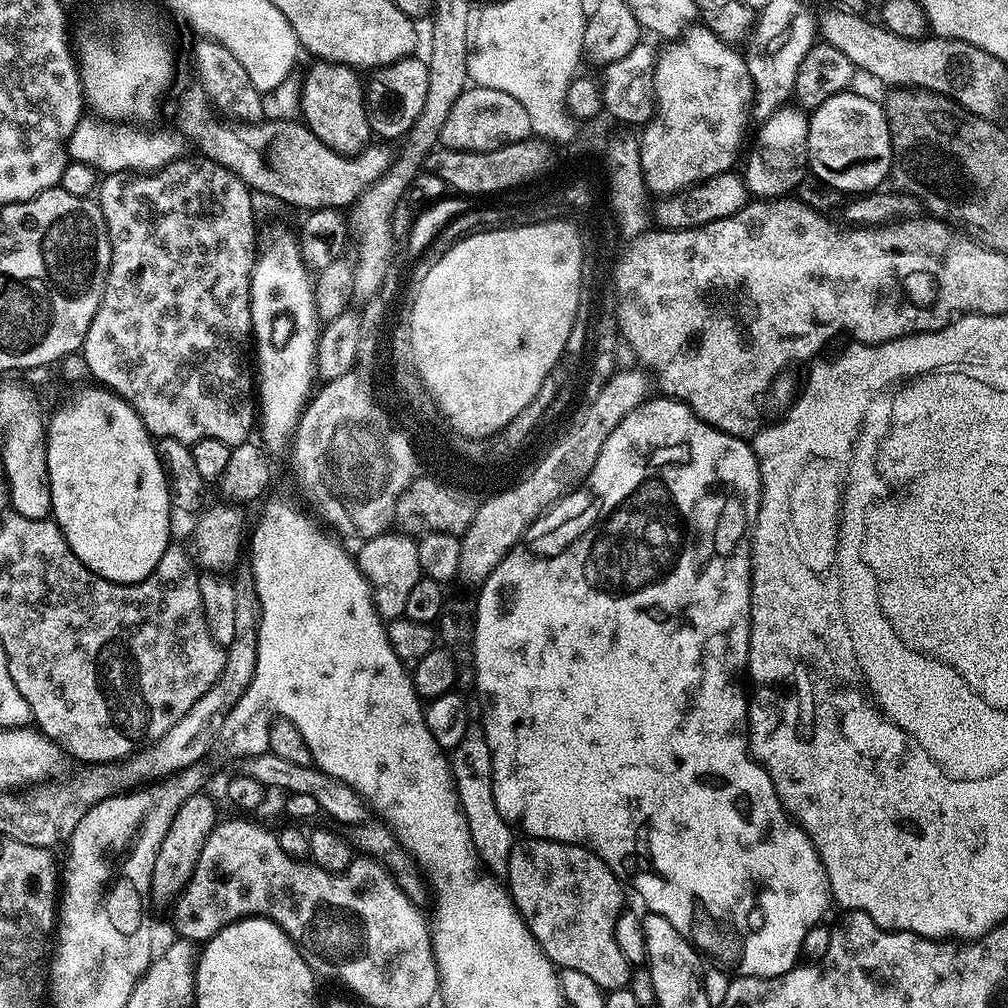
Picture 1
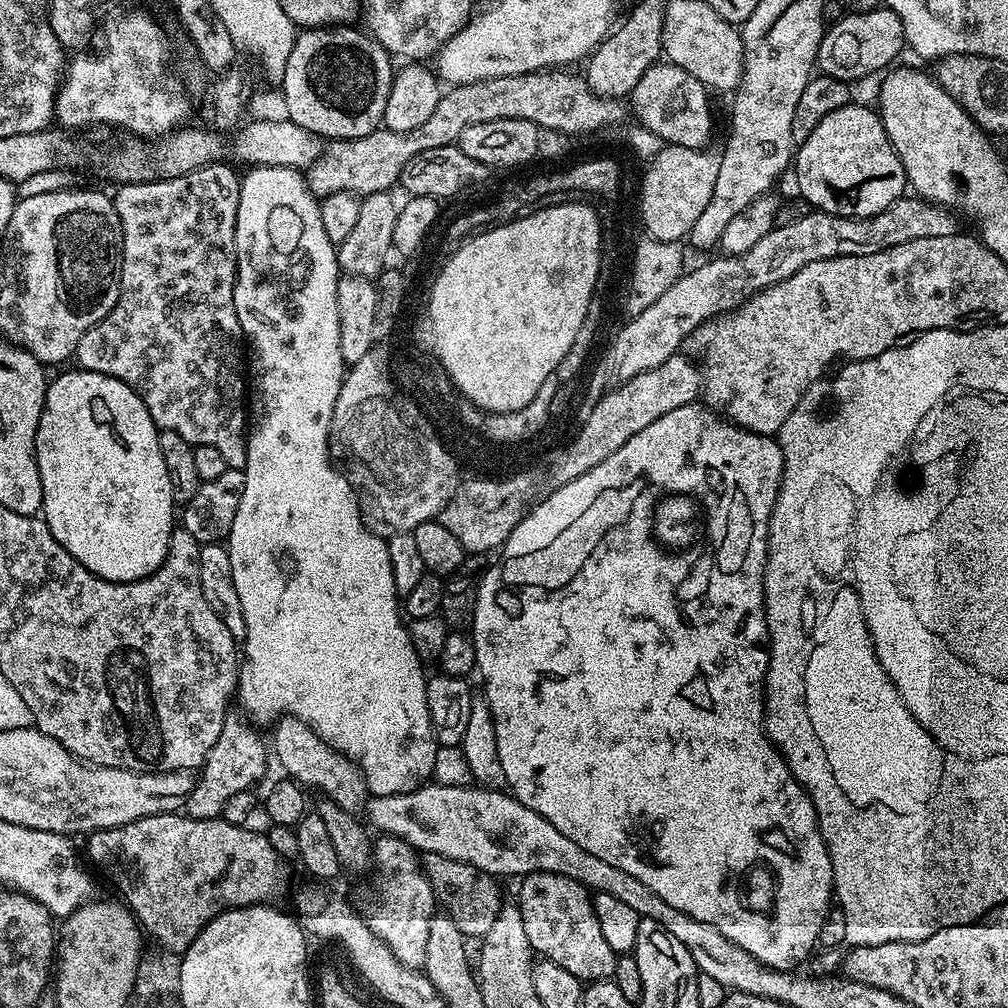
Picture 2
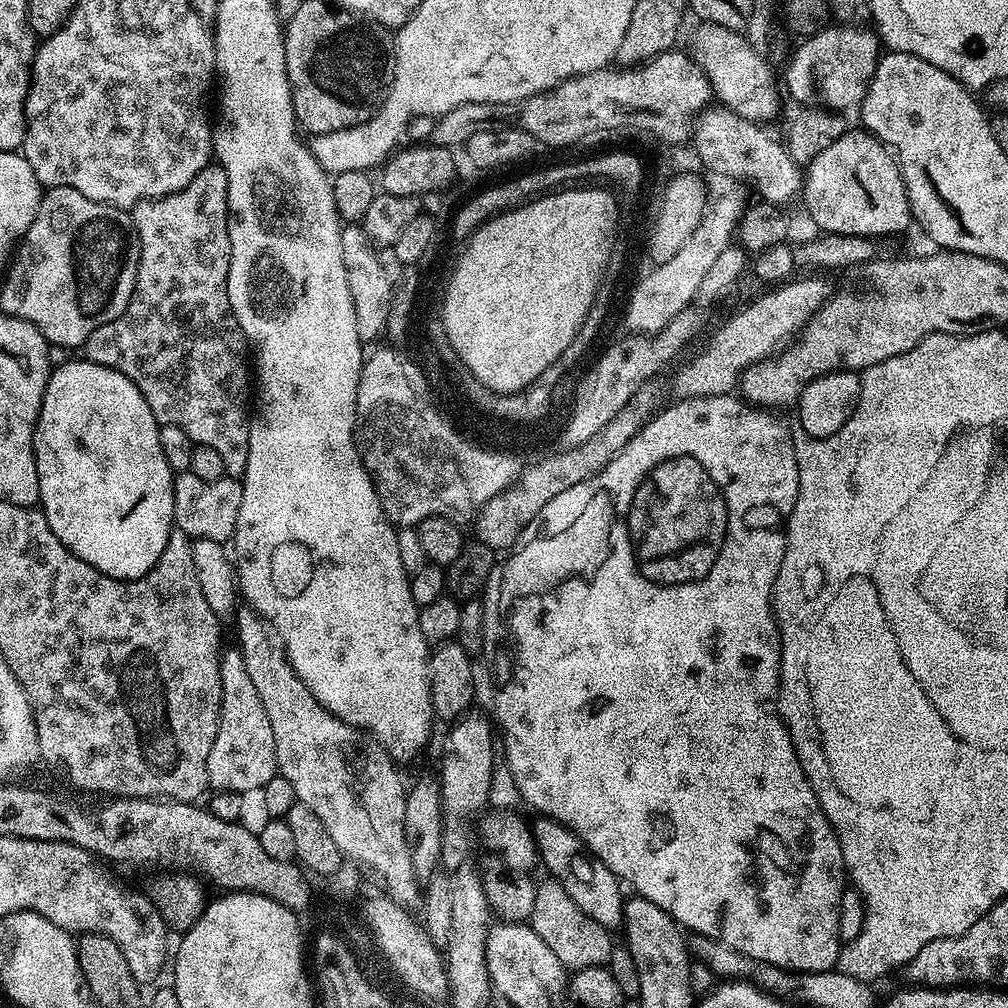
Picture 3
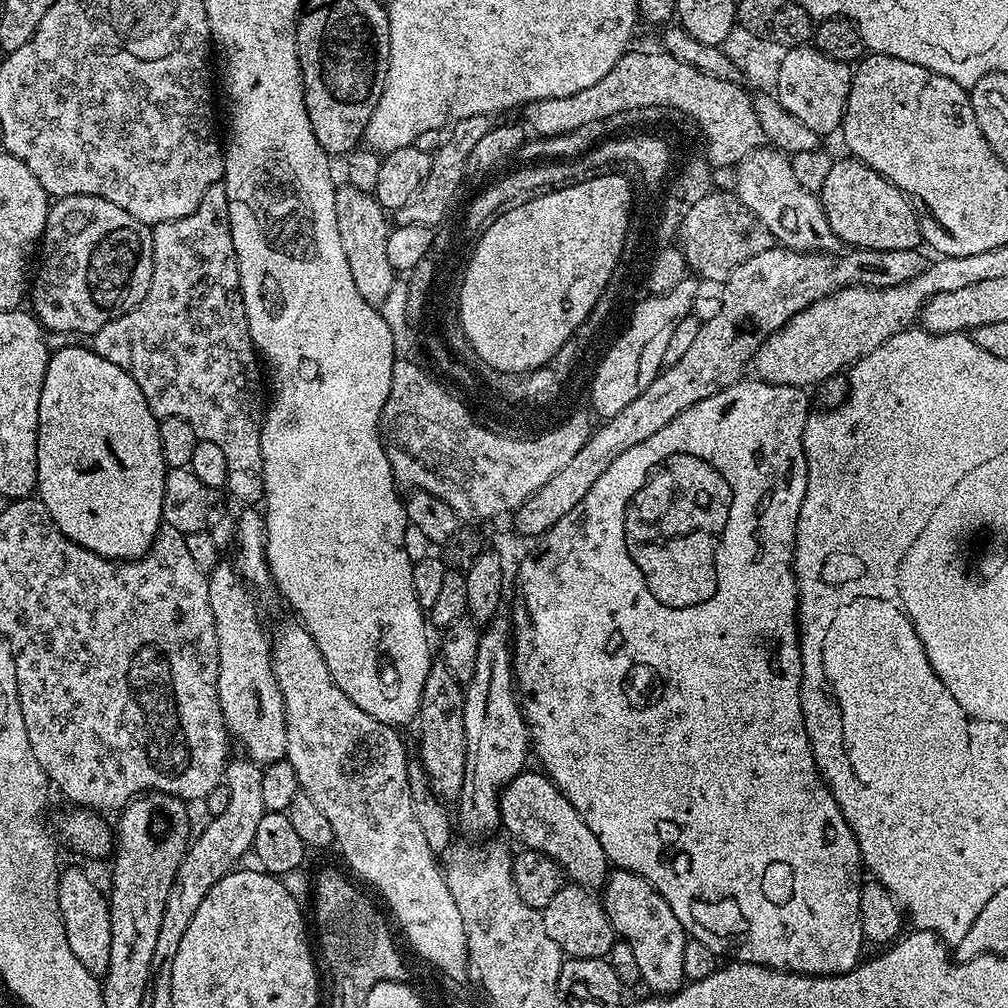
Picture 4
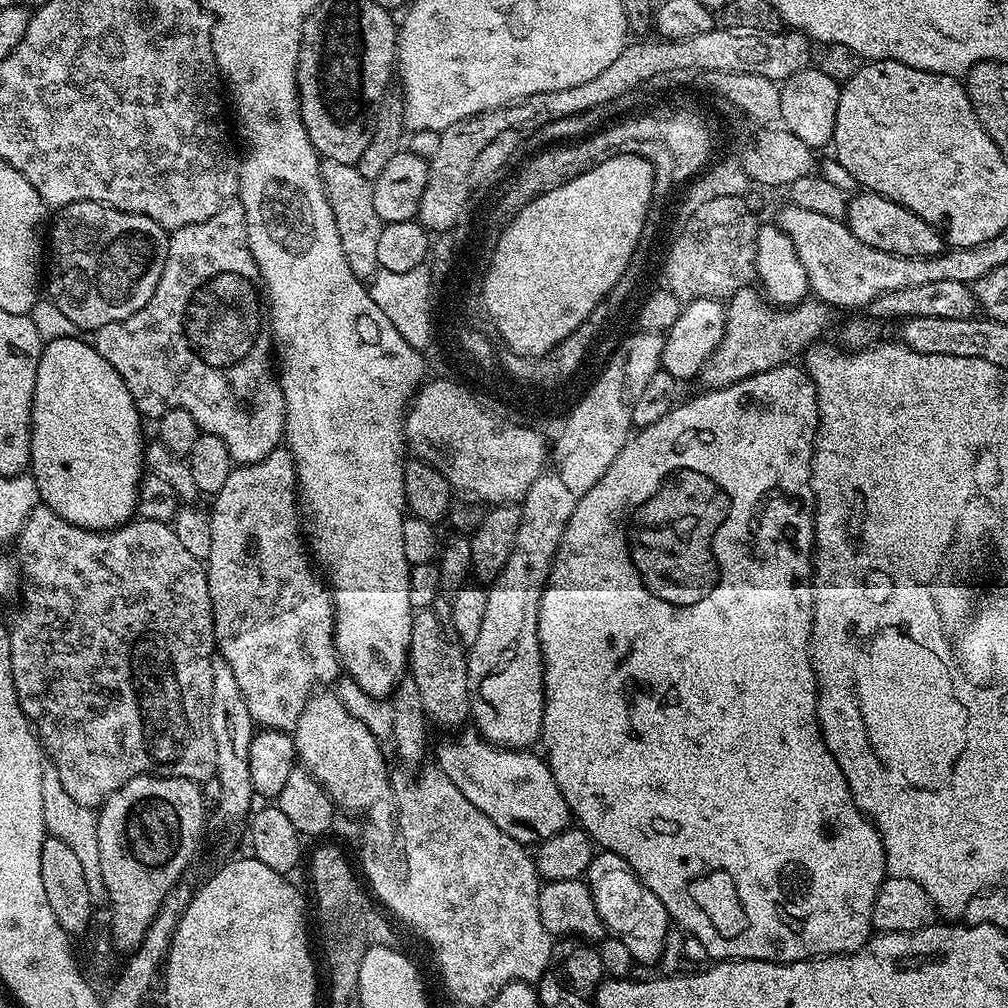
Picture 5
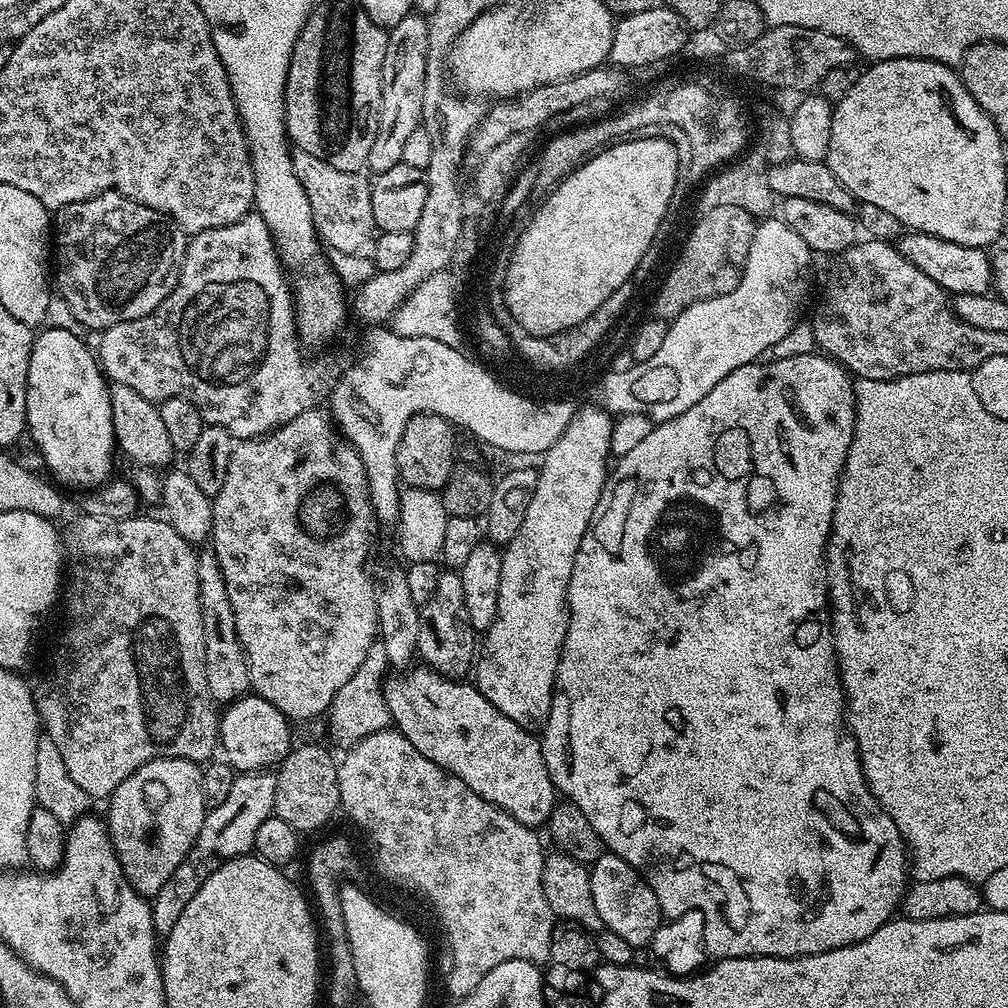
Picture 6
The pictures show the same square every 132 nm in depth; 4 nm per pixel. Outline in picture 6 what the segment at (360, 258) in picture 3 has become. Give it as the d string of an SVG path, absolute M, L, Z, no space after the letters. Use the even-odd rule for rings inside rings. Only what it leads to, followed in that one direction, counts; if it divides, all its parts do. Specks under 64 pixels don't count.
M299 150L293 151L292 161L294 174L298 174L298 182L302 182L306 198L310 198L312 216L316 219L321 241L327 247L329 244L332 252L363 253L373 243L377 231L372 205L372 180L363 171L334 170L330 162L322 162Z

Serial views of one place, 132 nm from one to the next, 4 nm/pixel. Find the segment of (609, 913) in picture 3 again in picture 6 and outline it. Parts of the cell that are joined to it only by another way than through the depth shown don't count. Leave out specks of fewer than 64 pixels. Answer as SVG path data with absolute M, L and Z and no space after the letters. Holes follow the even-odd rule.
M416 666L411 670L389 675L384 680L383 687L395 731L403 734L410 746L418 750L418 754L426 754L430 762L442 766L442 770L454 774L454 778L462 778L462 782L466 782L466 786L470 786L474 794L486 798L486 802L498 806L519 824L536 830L539 829L539 824L544 826L549 823L551 812L558 803L558 793L546 770L546 762L540 749L541 741L533 733L518 726L514 718L506 718L502 710L495 708L481 694L475 683L448 680L430 667Z

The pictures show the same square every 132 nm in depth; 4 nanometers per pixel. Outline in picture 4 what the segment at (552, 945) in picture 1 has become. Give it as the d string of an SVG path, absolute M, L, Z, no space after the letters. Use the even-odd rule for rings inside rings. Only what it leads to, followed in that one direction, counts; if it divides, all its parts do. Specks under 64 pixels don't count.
M568 882L558 888L550 904L540 912L540 925L546 930L546 938L550 938L550 942L554 942L565 957L574 960L604 958L612 945L617 943L618 937L604 912L603 903L592 896L595 895L591 891Z

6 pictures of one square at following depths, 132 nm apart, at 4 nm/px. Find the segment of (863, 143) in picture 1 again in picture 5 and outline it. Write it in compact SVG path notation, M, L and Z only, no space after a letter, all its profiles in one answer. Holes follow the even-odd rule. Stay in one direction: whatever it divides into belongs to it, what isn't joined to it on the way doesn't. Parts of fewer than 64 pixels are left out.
M857 191L848 201L846 223L858 242L866 242L874 250L893 252L895 256L937 256L946 248L946 241L937 229L909 208L877 192Z

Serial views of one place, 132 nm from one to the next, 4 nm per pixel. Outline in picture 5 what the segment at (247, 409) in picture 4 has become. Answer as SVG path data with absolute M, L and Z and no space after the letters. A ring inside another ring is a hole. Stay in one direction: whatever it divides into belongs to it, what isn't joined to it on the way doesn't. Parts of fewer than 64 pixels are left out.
M229 202L225 204L218 214L206 218L206 222L201 224L191 224L175 229L168 238L168 253L166 254L166 266L162 270L162 278L158 278L158 286L146 302L142 310L130 314L130 318L110 322L106 326L95 329L94 347L114 370L126 382L126 390L130 390L130 398L134 398L136 408L140 411L141 417L152 419L152 422L159 421L166 410L181 408L194 418L194 422L199 426L201 433L209 432L222 442L226 442L226 450L230 450L230 458L233 465L253 464L262 462L274 449L281 447L284 439L284 395L280 389L280 381L274 371L274 345L272 342L272 330L269 317L266 315L266 300L262 295L262 281L260 279L260 267L254 262L254 258L248 249L248 235L246 234L246 214L242 210L239 202Z

